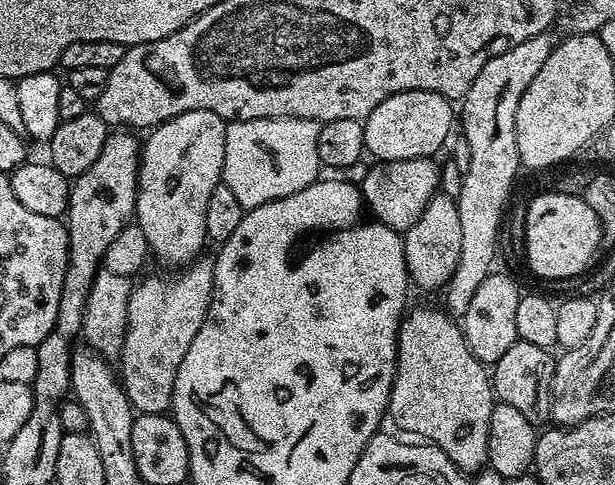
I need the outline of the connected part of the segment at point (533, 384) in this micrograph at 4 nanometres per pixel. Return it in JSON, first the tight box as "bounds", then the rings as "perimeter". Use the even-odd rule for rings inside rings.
{"bounds":[490,339,556,425],"perimeter":[[[517,339],[490,367],[493,396],[501,403],[514,405],[514,409],[533,425],[547,424],[552,418],[552,382],[556,372],[556,359],[552,354],[549,348]]]}

